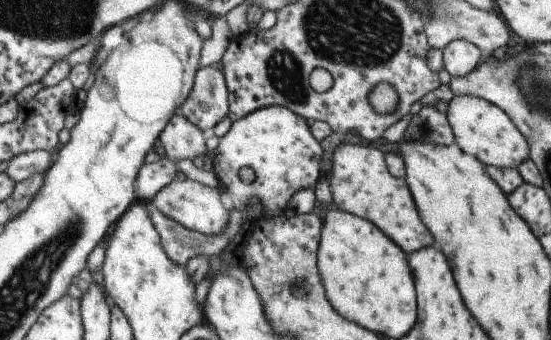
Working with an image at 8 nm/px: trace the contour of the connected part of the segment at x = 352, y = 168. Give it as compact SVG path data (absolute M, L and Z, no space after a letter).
M349 144L340 145L332 155L329 171L331 171L331 178L327 178L327 181L333 199L332 207L371 222L371 224L377 226L380 232L383 232L390 240L393 240L405 254L411 254L411 252L415 252L419 248L425 248L425 246L433 244L431 234L427 232L427 228L419 220L419 214L417 214L415 204L413 204L413 198L411 198L411 194L409 194L409 190L405 186L405 180L393 178L387 172L383 154L377 148Z

